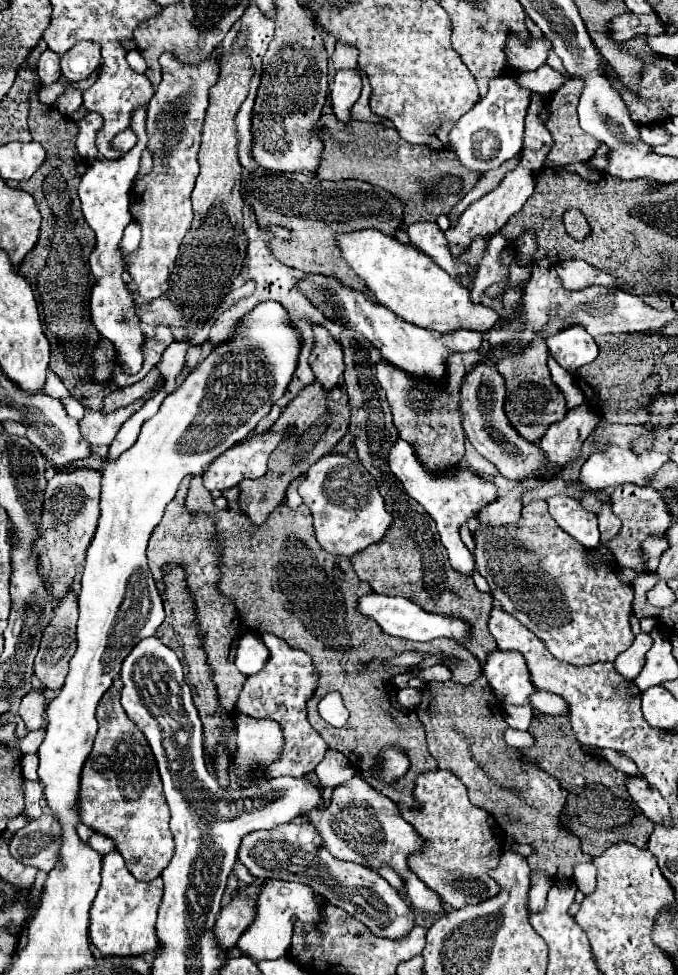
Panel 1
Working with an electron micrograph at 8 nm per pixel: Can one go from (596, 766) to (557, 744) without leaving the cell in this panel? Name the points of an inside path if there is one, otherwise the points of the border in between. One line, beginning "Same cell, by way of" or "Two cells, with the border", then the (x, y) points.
Same cell, by way of (574, 767)

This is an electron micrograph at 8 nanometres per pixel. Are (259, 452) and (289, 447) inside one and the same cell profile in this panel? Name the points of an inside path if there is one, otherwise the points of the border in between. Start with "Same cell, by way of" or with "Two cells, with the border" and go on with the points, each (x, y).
Two cells, with the border (237, 486), (241, 481), (255, 480), (265, 475), (268, 469), (269, 457), (271, 456), (271, 453), (277, 448), (277, 445), (284, 439), (285, 435)

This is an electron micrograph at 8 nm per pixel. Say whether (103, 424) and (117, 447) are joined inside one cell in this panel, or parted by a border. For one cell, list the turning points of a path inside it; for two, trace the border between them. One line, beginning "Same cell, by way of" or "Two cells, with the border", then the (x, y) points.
Two cells, with the border (104, 450), (113, 442), (121, 425), (133, 413), (141, 409), (146, 403), (146, 399)

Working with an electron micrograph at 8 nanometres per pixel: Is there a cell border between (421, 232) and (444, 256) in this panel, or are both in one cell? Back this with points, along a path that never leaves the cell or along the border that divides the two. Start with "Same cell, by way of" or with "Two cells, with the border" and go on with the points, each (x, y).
Same cell, by way of (431, 246)

